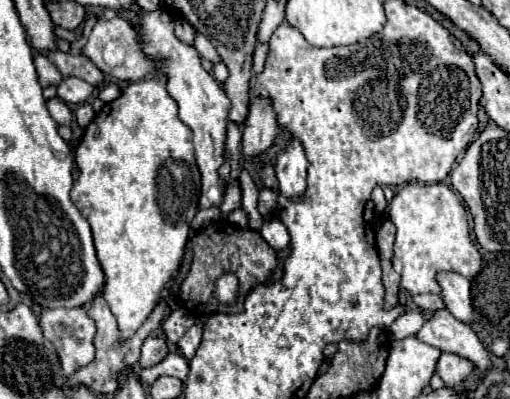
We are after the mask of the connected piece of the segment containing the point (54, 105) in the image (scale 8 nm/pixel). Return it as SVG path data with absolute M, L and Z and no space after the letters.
M58 97L48 99L48 111L58 125L72 125L72 111L62 99L58 99Z

